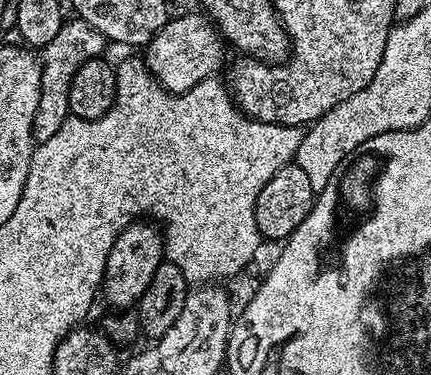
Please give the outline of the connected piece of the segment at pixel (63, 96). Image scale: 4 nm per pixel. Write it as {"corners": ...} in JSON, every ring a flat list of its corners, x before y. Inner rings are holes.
{"corners":[[72,17,64,22,62,29,58,29,54,41,50,41,50,45,39,52,42,83,38,93,38,113,34,113,32,126,32,138,36,143,50,141,50,137,54,137,54,133,58,133,58,129,62,129,62,125,70,118,70,81,86,60,98,59,105,54,104,46,106,40,102,33,95,31,84,19]]}

